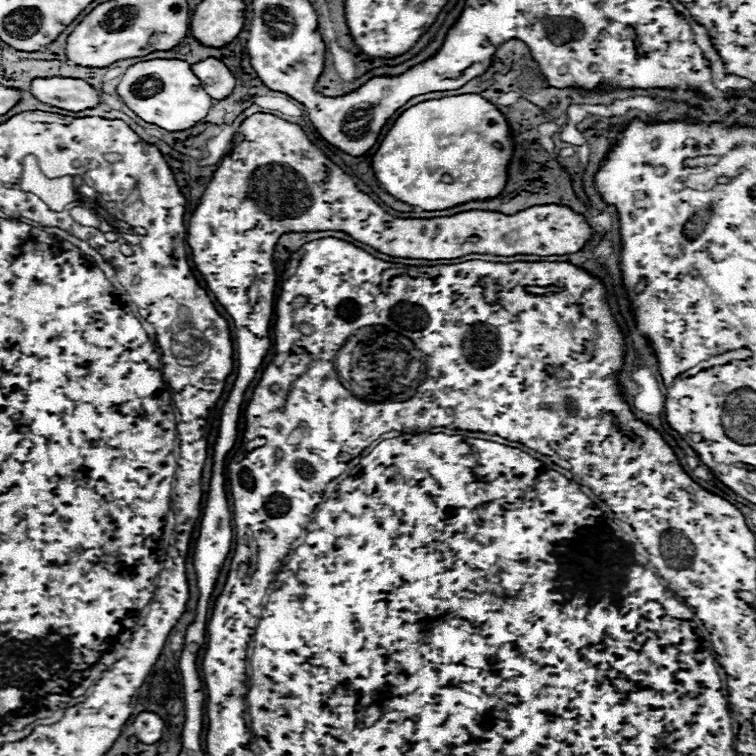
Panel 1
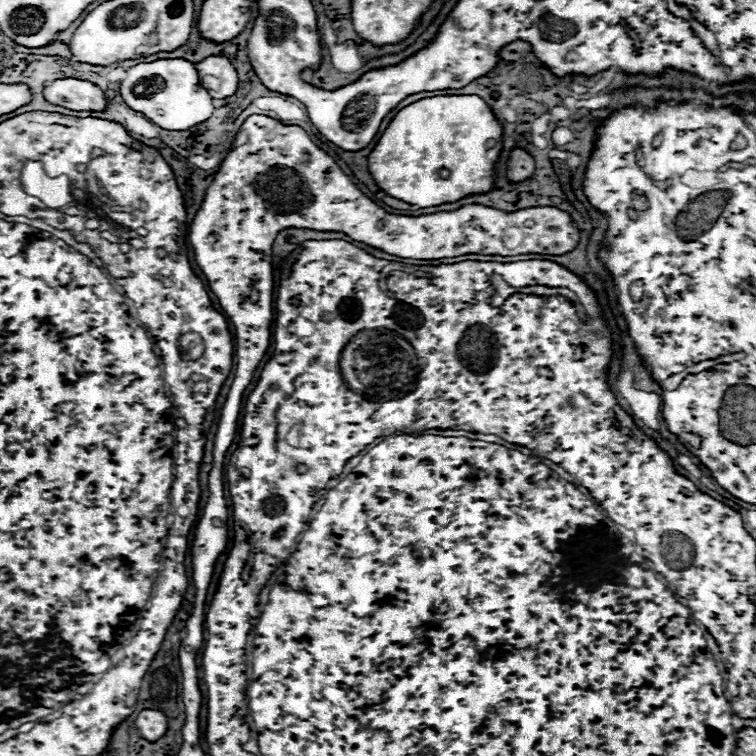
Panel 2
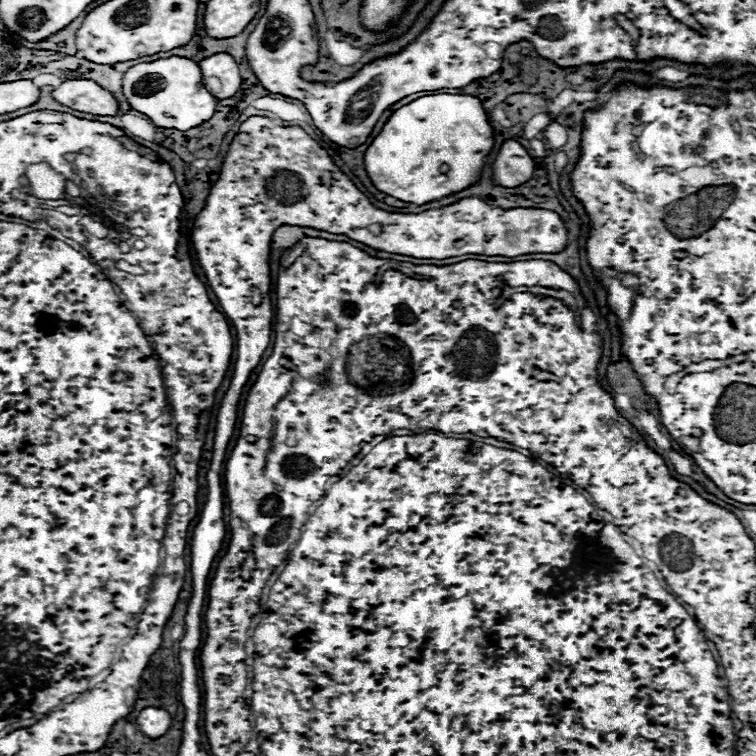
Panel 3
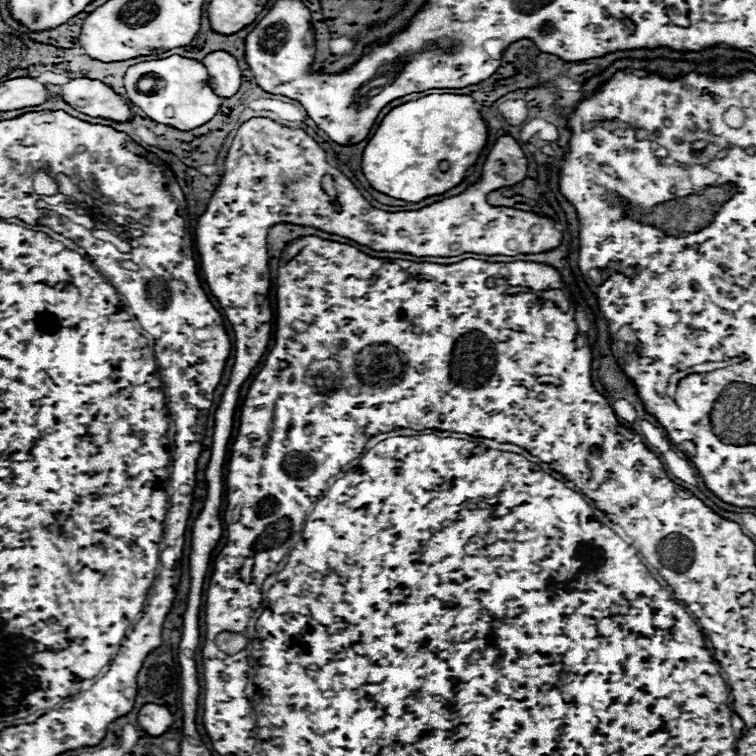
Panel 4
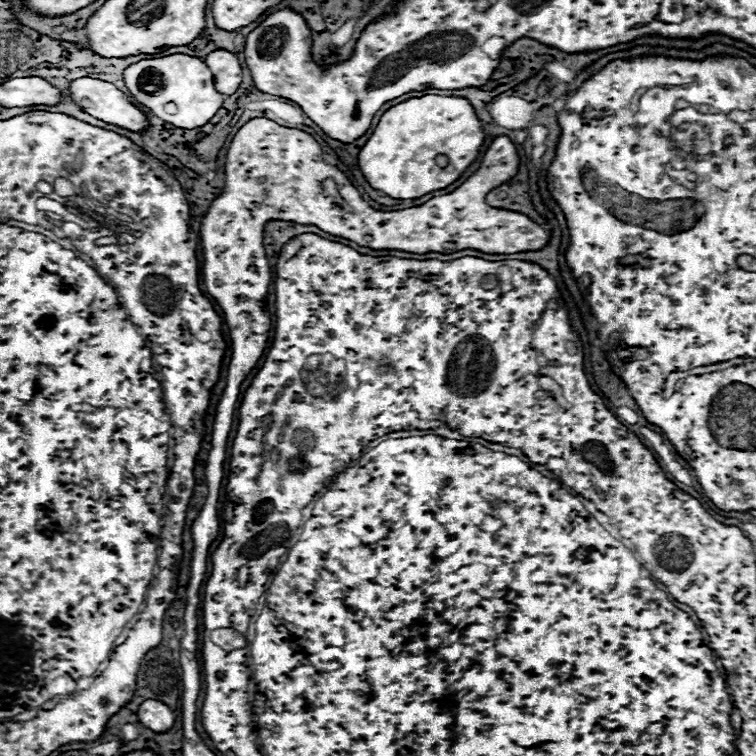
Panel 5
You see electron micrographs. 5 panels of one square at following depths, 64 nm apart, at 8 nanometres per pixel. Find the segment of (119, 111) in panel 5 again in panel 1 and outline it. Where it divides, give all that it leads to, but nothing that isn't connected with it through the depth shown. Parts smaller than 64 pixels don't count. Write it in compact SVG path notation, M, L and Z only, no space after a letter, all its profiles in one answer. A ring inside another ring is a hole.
M34 78L28 86L28 92L44 104L70 112L98 106L98 92L80 78Z

